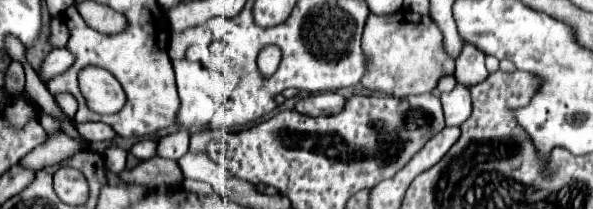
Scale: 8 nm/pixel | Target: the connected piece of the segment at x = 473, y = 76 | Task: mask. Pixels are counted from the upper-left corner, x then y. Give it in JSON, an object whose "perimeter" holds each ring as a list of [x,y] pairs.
{"perimeter":[[[463,42],[462,52],[455,63],[455,77],[464,84],[480,84],[488,76],[485,65],[486,55],[471,44]]]}

